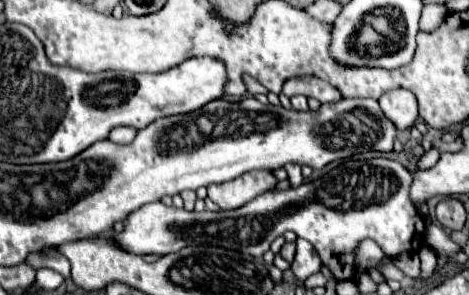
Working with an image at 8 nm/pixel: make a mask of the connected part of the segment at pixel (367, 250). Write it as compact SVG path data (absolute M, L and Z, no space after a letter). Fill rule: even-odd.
M361 240L355 248L355 266L357 270L367 270L369 260L381 260L385 258L383 250L373 242L373 240Z

